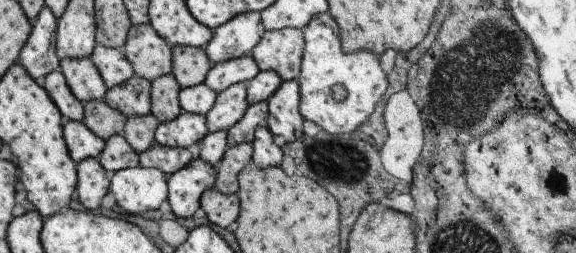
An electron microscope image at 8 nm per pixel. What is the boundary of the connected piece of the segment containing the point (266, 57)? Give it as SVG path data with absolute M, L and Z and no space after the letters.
M302 28L266 30L252 56L260 70L276 71L282 81L298 80L304 47Z

